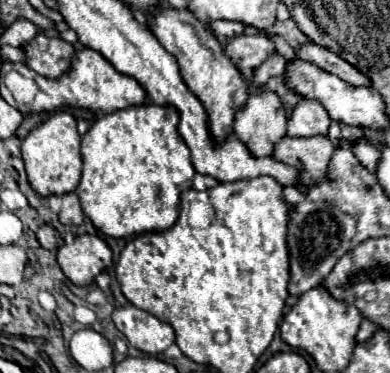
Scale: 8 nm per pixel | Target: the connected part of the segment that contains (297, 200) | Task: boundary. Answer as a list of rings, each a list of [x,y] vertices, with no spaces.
[[[283,188],[283,198],[285,198],[285,202],[289,206],[297,206],[297,204],[301,204],[305,200],[305,194],[301,190],[297,190],[297,188]]]

